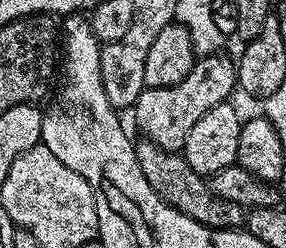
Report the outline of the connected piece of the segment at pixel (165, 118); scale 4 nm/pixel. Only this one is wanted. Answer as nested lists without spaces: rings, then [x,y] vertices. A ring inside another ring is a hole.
[[[226,54],[203,55],[195,59],[194,69],[188,78],[184,78],[184,82],[176,82],[176,86],[143,88],[140,98],[136,98],[132,115],[145,139],[169,152],[181,153],[192,126],[196,126],[196,122],[200,122],[212,106],[227,103],[233,92],[236,92],[235,61],[229,60]]]

